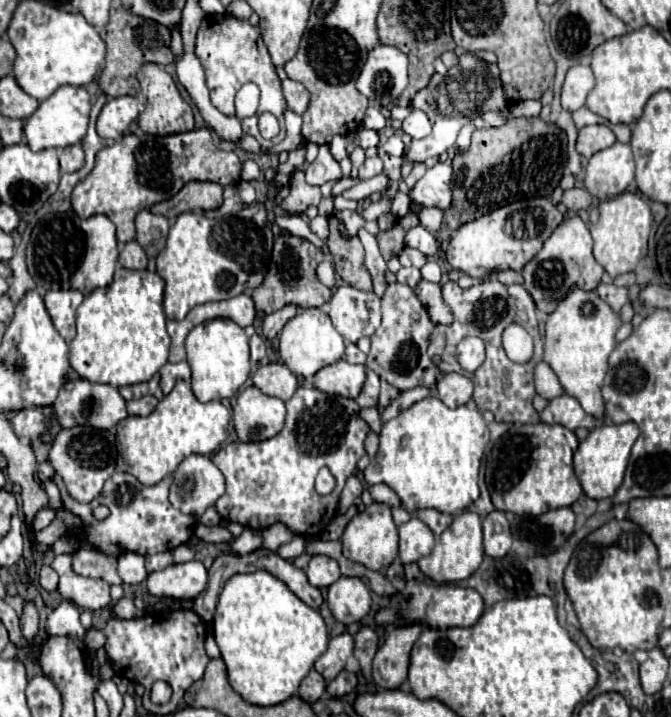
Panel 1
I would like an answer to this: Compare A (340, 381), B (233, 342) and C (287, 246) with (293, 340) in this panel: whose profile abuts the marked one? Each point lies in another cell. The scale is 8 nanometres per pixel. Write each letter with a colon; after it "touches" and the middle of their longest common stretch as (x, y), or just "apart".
A: touches (324, 367)
B: apart
C: touches (309, 307)

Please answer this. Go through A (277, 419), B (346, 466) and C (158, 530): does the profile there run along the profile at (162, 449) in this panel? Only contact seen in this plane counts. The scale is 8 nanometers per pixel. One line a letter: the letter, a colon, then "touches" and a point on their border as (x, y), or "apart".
A: touches (230, 416)
B: touches (221, 446)
C: touches (141, 481)

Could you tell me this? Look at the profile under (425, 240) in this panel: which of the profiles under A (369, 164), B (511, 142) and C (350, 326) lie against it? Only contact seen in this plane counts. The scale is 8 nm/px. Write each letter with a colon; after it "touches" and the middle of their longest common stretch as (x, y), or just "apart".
A: apart
B: touches (438, 240)
C: apart

